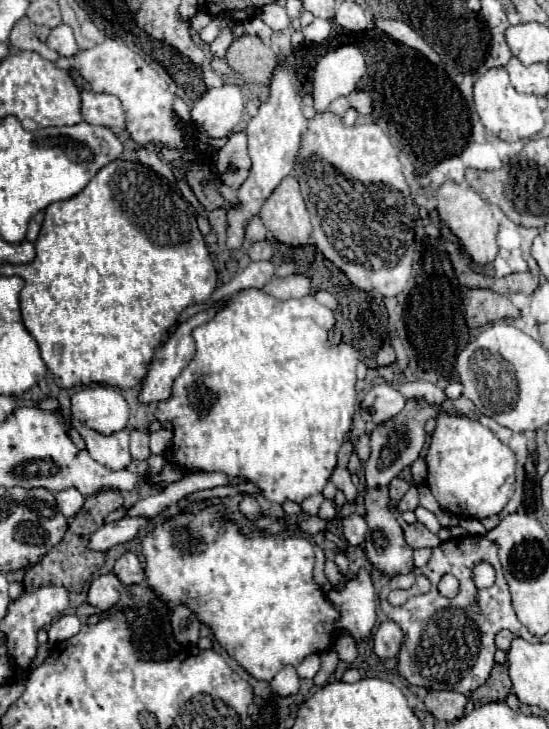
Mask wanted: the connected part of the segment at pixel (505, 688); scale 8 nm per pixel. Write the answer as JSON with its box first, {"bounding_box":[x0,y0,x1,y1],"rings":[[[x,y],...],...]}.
{"bounding_box":[471,664,511,704],"rings":[[[495,664],[489,680],[473,692],[471,700],[475,704],[497,702],[497,700],[505,700],[509,696],[509,692],[511,692],[511,680],[509,680],[509,674],[507,674],[507,666],[505,664]]]}

